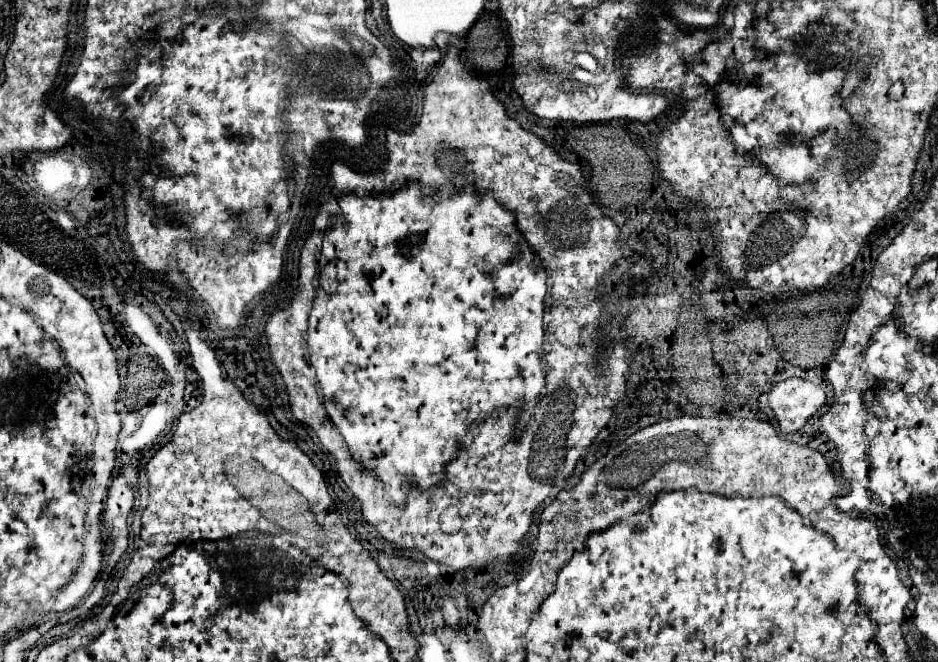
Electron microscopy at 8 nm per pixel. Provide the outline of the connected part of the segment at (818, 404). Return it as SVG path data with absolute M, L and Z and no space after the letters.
M789 378L775 384L769 392L769 406L773 408L779 430L791 434L803 428L803 424L825 404L825 392L817 384L801 378Z

